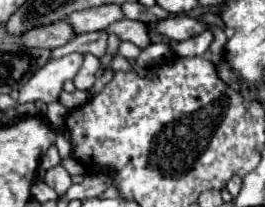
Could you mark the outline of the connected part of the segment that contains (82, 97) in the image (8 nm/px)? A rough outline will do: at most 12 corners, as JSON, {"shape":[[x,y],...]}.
{"shape":[[76,89],[64,92],[60,102],[68,108],[78,108],[89,100],[89,93]]}

